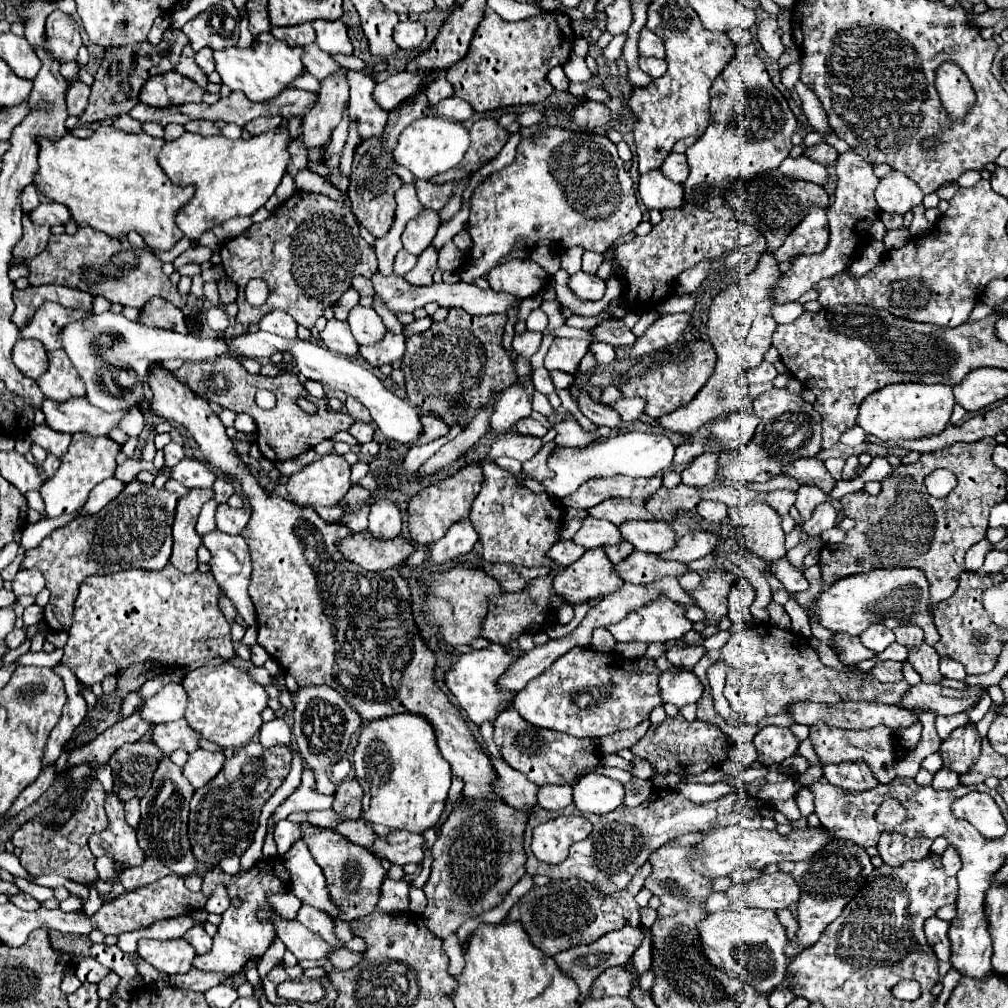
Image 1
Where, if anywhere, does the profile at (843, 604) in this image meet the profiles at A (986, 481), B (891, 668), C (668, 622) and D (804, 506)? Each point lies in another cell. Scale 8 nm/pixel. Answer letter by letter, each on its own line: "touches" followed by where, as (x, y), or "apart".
A: touches (890, 568)
B: apart
C: apart
D: apart

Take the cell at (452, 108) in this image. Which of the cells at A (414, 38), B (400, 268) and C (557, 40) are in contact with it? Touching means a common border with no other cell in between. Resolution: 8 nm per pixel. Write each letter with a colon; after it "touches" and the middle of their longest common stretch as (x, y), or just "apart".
A: apart
B: apart
C: touches (465, 101)

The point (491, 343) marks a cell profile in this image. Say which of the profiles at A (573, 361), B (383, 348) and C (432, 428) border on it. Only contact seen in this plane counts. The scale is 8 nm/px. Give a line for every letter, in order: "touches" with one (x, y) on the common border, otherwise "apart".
A: apart
B: touches (405, 348)
C: touches (438, 417)

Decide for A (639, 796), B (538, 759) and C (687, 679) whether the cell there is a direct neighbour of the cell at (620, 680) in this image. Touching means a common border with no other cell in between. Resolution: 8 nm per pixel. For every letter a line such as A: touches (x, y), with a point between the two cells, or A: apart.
A: apart
B: touches (546, 728)
C: touches (658, 689)

